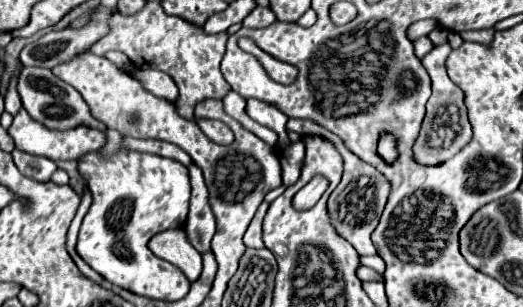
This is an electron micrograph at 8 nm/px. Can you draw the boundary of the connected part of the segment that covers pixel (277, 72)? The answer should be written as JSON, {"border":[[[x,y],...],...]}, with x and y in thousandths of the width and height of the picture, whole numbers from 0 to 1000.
{"border":[[[474,124],[476,166],[501,205],[501,218],[509,225],[509,238],[516,244],[516,257],[539,270],[539,277],[554,277],[562,257],[566,257],[566,238],[570,225],[562,212],[551,212],[551,205],[524,192],[520,179],[505,173],[501,160],[493,160],[489,143]]]}

